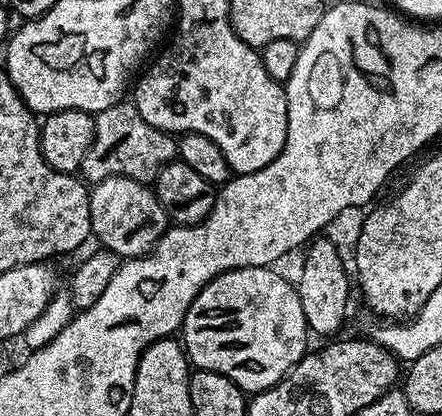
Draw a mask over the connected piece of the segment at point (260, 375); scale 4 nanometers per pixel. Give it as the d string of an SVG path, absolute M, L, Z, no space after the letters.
M243 267L214 277L194 297L182 328L189 364L222 373L245 393L265 391L283 379L309 350L308 337L297 288L272 267Z

